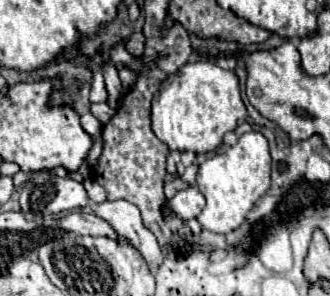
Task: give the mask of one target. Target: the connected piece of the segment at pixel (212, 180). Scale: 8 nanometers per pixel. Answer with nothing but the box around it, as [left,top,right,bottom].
[196,131,270,233]

